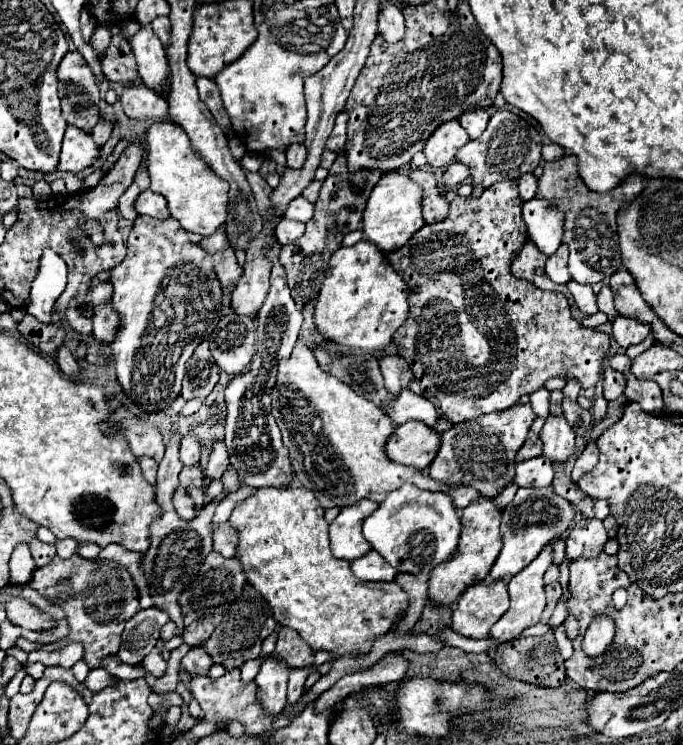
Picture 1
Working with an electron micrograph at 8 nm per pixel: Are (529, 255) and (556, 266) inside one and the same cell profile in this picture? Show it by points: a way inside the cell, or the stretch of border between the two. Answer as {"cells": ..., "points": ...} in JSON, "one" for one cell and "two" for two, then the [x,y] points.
{"cells":"two","points":[[548,256],[546,262],[546,272],[549,276],[549,279],[553,281],[553,283],[566,284]]}

